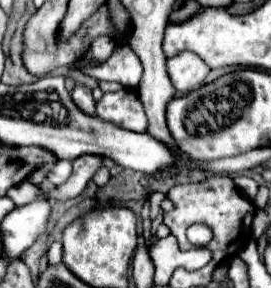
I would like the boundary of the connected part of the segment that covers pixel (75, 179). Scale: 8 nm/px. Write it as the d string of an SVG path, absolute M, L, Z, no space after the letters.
M81 155L79 159L73 161L73 175L67 183L59 185L57 191L53 191L51 195L57 197L59 201L65 201L65 199L71 199L71 197L77 197L87 181L97 173L97 169L103 165L103 157L101 155Z

